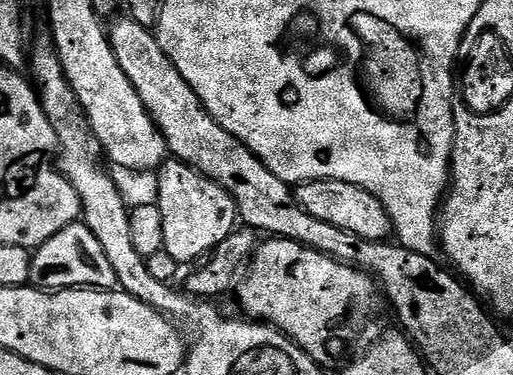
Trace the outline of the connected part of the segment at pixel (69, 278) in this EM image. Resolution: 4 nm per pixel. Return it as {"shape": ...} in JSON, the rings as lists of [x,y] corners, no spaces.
{"shape":[[[76,223],[57,231],[53,239],[34,250],[31,259],[30,284],[36,289],[58,291],[60,289],[110,289],[118,286],[119,280],[109,264],[109,258],[101,243],[97,243],[97,235],[89,231],[89,227]]]}

